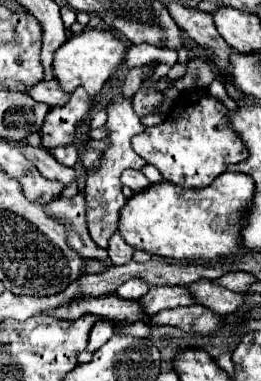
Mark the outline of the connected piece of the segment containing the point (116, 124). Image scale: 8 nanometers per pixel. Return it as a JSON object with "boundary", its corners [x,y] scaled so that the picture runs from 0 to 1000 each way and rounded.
{"boundary":[[[471,220],[448,226],[433,257],[402,273],[402,294],[410,294],[410,320],[402,320],[402,341],[410,341],[410,373],[418,383],[395,394],[387,404],[387,425],[372,436],[372,446],[341,446],[333,467],[326,467],[326,520],[333,520],[333,593],[341,593],[341,614],[364,630],[372,646],[410,651],[410,635],[425,625],[425,614],[448,604],[448,583],[456,583],[456,556],[479,541],[479,514],[464,504],[464,451],[487,441],[510,446],[540,446],[563,425],[548,425],[548,415],[533,415],[533,404],[517,404],[510,383],[502,383],[502,362],[540,352],[548,341],[563,341],[563,331],[540,325],[533,304],[517,299],[510,278],[502,278],[502,257],[479,257],[464,247]]]}

